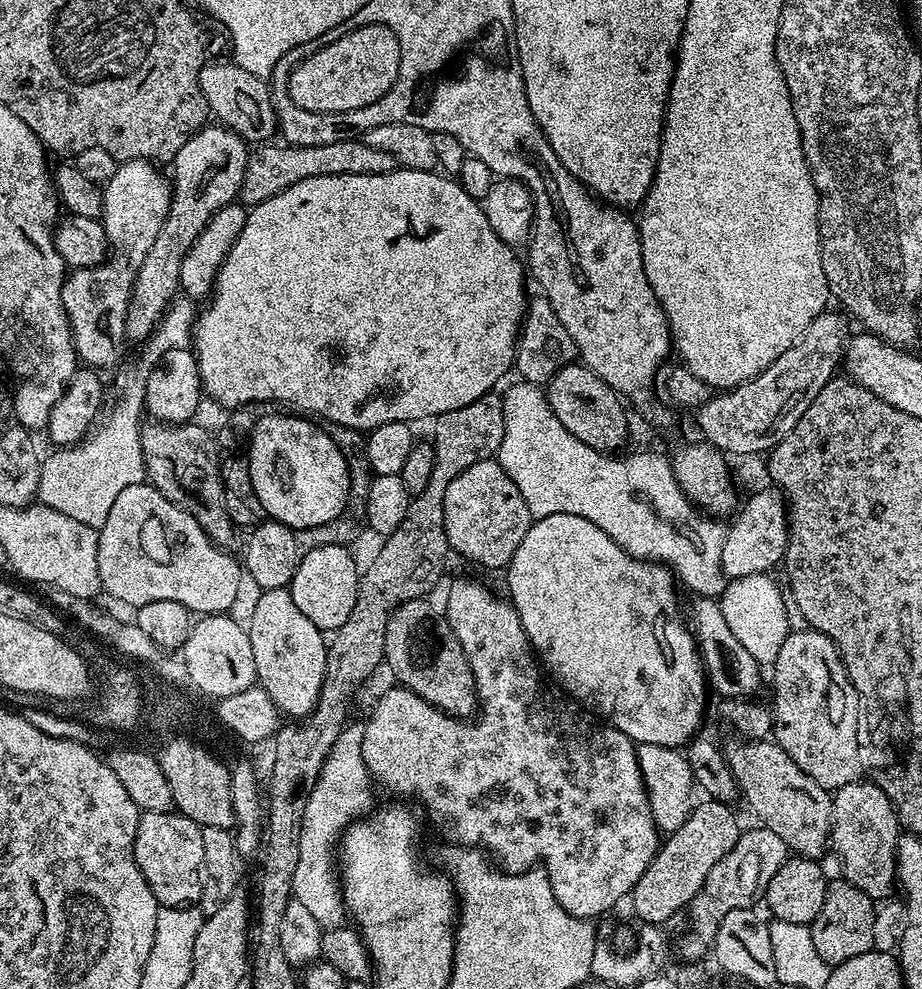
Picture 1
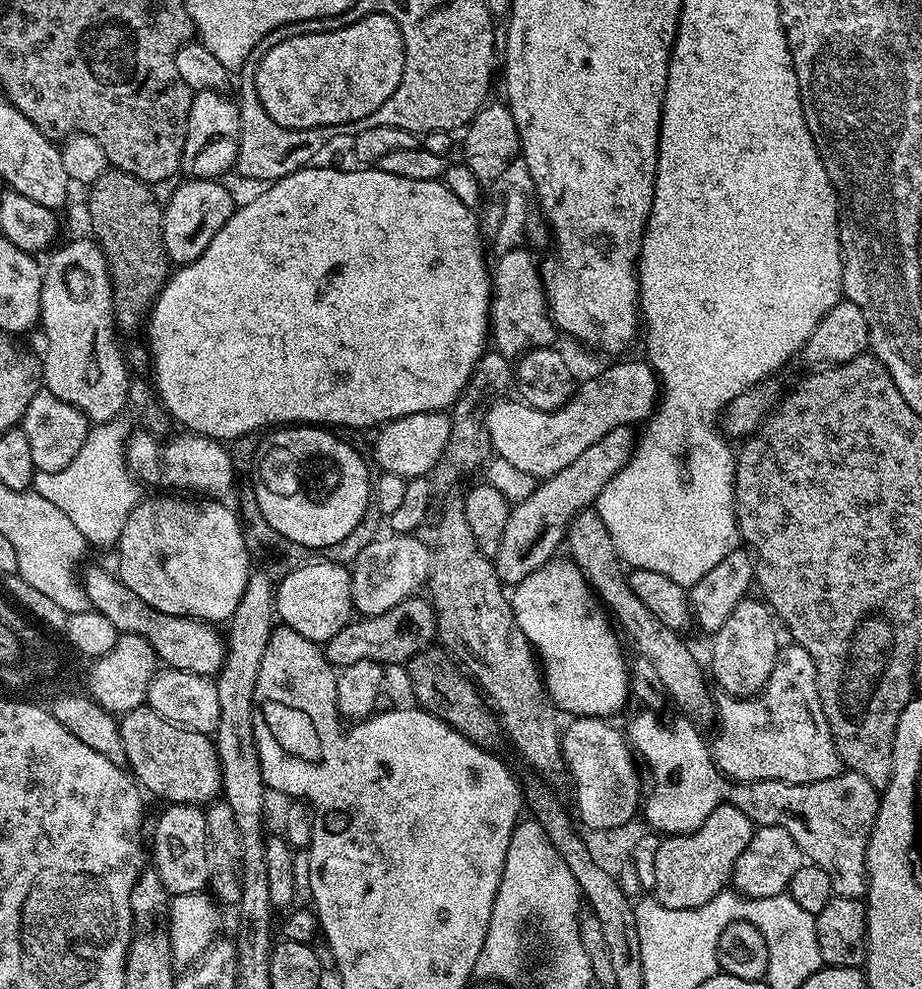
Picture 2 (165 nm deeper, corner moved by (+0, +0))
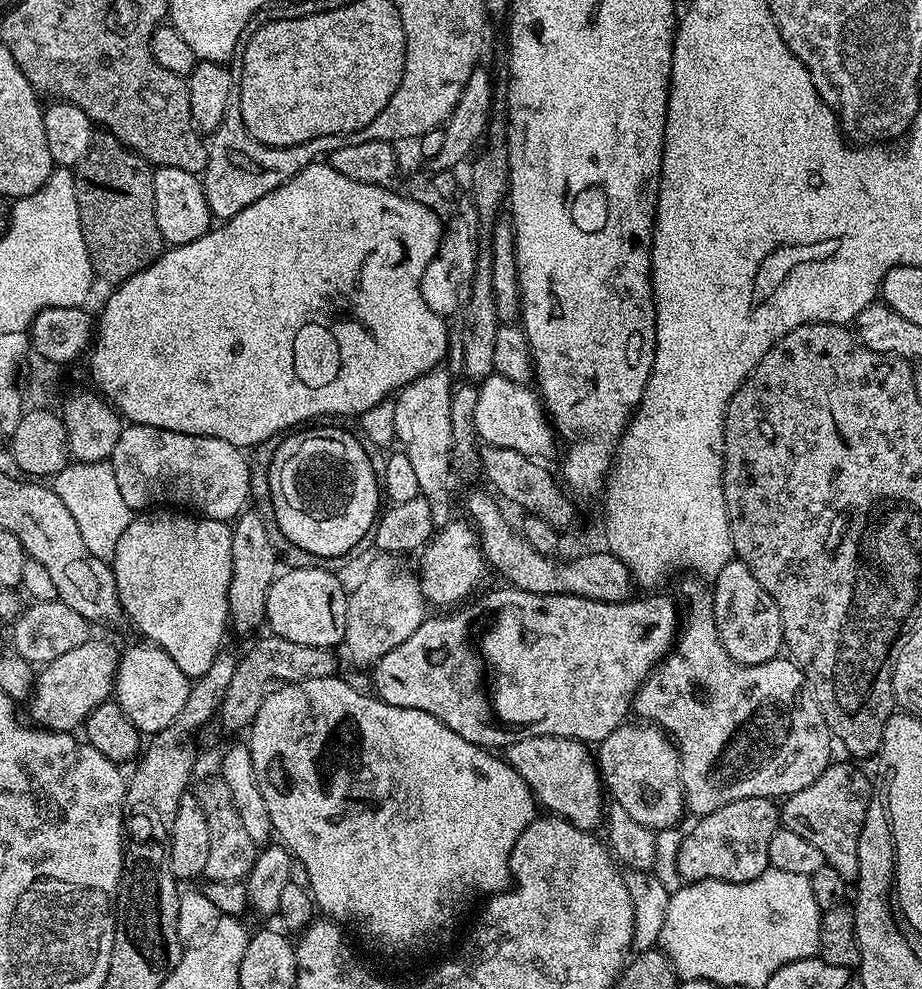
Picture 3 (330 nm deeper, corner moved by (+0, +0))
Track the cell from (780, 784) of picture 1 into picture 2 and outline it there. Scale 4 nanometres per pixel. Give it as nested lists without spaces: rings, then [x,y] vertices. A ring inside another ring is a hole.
[[[585,510],[573,517],[566,533],[566,552],[584,571],[584,576],[587,577],[595,595],[603,601],[615,621],[618,624],[620,622],[619,627],[624,627],[632,635],[637,648],[635,651],[648,658],[651,665],[658,670],[662,686],[665,687],[671,703],[676,703],[680,707],[679,711],[697,726],[705,726],[704,724],[710,723],[712,719],[715,721],[718,716],[718,704],[712,701],[712,692],[708,689],[710,680],[705,669],[704,672],[700,669],[695,654],[684,645],[685,637],[670,626],[665,626],[654,614],[650,614],[646,602],[642,602],[642,598],[638,598],[638,594],[630,590],[628,572],[620,555],[614,550],[614,542],[610,542],[610,530],[606,530],[602,518],[595,510]]]

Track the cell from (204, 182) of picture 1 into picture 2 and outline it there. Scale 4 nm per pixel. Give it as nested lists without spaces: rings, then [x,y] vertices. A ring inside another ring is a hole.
[[[223,91],[197,92],[193,95],[190,114],[186,122],[186,142],[180,163],[180,172],[185,177],[194,180],[215,180],[223,177],[223,172],[233,171],[240,141],[240,109],[235,99],[227,100],[224,95]]]

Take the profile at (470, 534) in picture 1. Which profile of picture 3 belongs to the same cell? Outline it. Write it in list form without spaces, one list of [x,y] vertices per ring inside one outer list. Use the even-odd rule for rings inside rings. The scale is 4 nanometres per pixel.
[[[461,520],[450,521],[441,532],[439,529],[435,533],[434,542],[425,544],[419,553],[418,575],[421,592],[429,605],[452,604],[448,606],[454,606],[465,601],[473,595],[472,587],[479,582],[480,575],[486,572],[484,551],[480,548],[480,538],[476,534],[476,529],[471,523]]]

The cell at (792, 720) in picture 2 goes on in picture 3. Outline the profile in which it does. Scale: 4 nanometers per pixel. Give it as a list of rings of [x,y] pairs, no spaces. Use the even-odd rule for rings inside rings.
[[[688,584],[684,588],[688,595],[689,616],[682,620],[682,627],[678,632],[678,639],[671,652],[653,668],[652,673],[644,679],[642,686],[637,690],[632,699],[631,711],[636,712],[641,721],[654,724],[663,732],[672,737],[677,752],[680,753],[680,781],[684,787],[684,803],[693,817],[699,818],[710,814],[714,810],[722,810],[722,806],[730,806],[730,802],[738,802],[738,798],[758,798],[767,796],[769,798],[787,798],[794,795],[798,790],[806,790],[810,782],[814,782],[823,774],[828,765],[833,763],[832,744],[834,748],[834,737],[828,728],[826,718],[822,718],[822,710],[812,693],[812,687],[808,680],[791,658],[777,658],[770,662],[761,664],[739,664],[730,654],[726,654],[726,646],[722,646],[722,638],[718,638],[718,626],[714,626],[712,617],[712,597],[700,584]]]

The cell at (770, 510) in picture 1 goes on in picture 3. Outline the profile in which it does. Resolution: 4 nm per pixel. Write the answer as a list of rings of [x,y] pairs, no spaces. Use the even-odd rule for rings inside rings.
[[[511,586],[499,587],[493,592],[486,593],[481,600],[473,599],[471,602],[449,611],[452,612],[449,616],[425,618],[410,638],[406,638],[396,649],[390,650],[371,669],[372,684],[376,687],[375,695],[379,699],[385,700],[390,706],[402,706],[422,710],[426,714],[434,714],[434,718],[438,718],[438,722],[450,726],[450,730],[454,730],[454,734],[462,734],[462,738],[466,738],[466,742],[474,742],[479,748],[504,750],[522,736],[561,736],[571,740],[581,740],[589,746],[598,746],[629,719],[632,699],[635,698],[642,682],[652,673],[653,668],[657,667],[660,661],[672,651],[678,639],[678,616],[676,620],[675,602],[668,596],[648,594],[645,595],[648,596],[645,600],[633,598],[621,604],[611,604],[570,594],[534,594]],[[464,683],[468,683],[472,688],[477,688],[480,696],[464,696]]]

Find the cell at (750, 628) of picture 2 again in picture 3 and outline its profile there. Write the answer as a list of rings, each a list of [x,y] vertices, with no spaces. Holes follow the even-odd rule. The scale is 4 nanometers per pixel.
[[[734,558],[718,570],[711,584],[712,617],[714,626],[718,626],[718,638],[722,638],[722,646],[726,646],[726,654],[739,664],[761,664],[777,659],[784,648],[782,618],[774,598],[766,594],[762,582],[750,574],[750,566]]]

